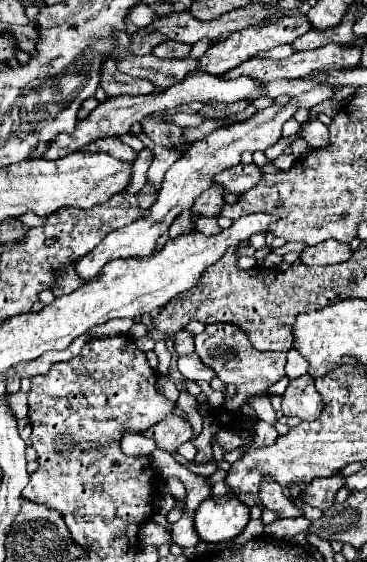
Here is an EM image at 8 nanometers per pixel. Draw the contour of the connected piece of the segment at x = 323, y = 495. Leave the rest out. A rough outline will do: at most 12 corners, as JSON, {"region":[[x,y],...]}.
{"region":[[344,477],[312,479],[304,487],[302,499],[326,511]]}

